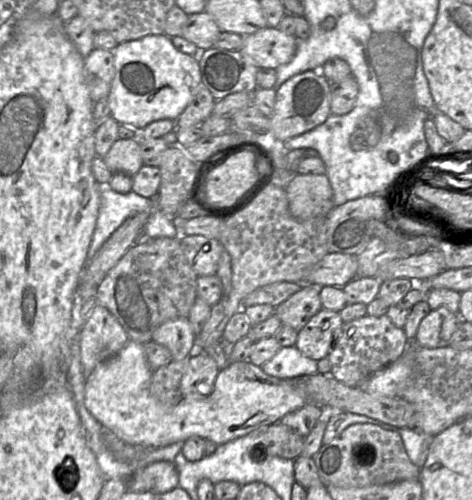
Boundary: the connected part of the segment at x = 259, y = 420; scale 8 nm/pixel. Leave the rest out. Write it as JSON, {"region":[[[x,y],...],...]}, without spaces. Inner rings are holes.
{"region":[[[129,340],[114,356],[104,360],[85,380],[84,404],[92,416],[102,425],[113,431],[123,441],[147,447],[164,447],[186,441],[192,436],[209,439],[221,445],[244,436],[254,430],[279,422],[286,414],[296,411],[310,402],[304,381],[308,376],[279,379],[263,372],[260,366],[249,361],[231,362],[219,371],[212,392],[204,399],[186,399],[174,406],[157,400],[150,392],[153,370],[150,368],[144,351],[144,344]]]}

